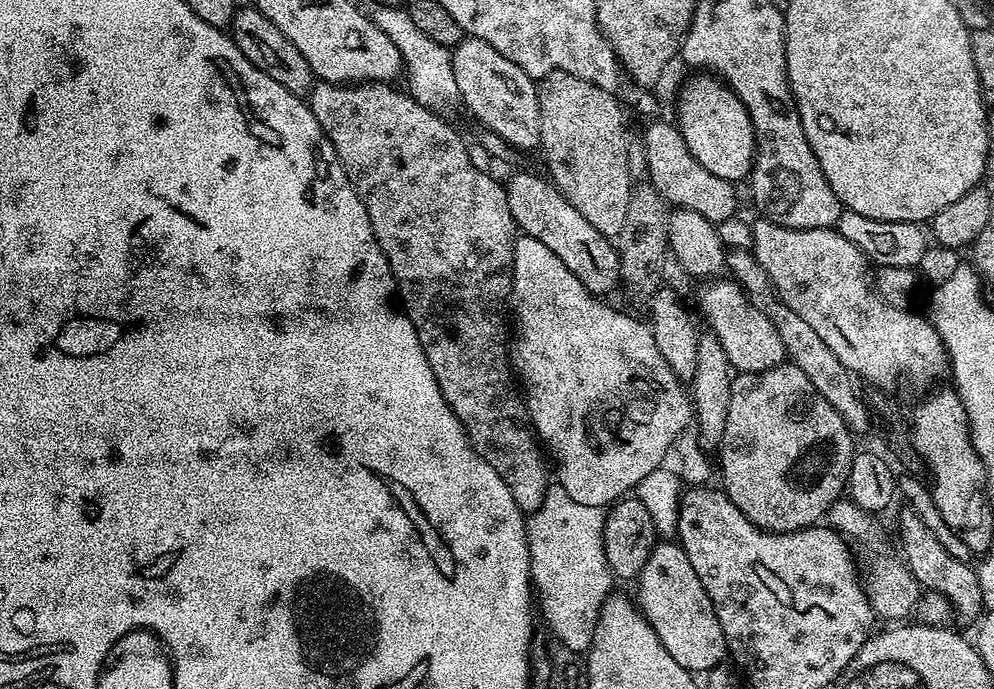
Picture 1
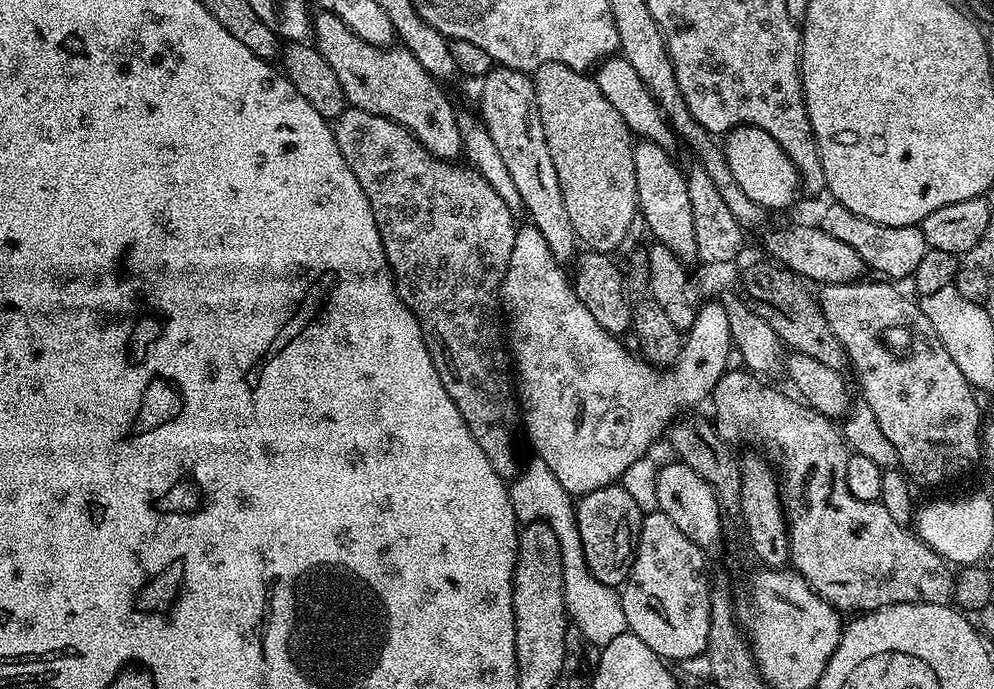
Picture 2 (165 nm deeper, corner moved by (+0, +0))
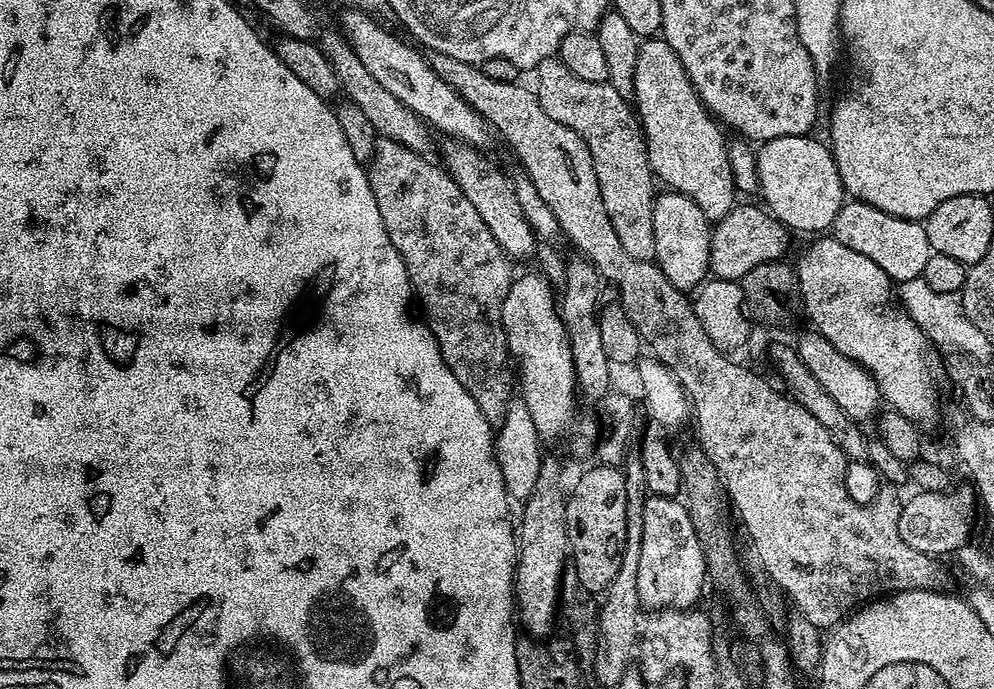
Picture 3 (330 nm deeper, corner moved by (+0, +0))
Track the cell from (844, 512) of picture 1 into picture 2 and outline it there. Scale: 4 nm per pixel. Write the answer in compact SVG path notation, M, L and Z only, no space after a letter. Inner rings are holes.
M729 370L714 386L710 397L710 405L716 411L714 415L714 427L718 435L725 442L733 442L732 440L741 440L744 444L761 444L768 451L767 457L774 461L775 467L778 469L778 483L784 501L784 511L788 517L788 545L790 546L790 564L795 571L799 572L802 578L806 578L806 582L811 586L812 590L819 594L827 604L839 610L841 613L847 614L863 614L873 612L879 608L886 606L894 606L895 604L947 604L953 603L952 591L956 585L954 568L951 568L943 559L941 553L936 552L930 546L926 546L921 542L920 537L908 531L905 525L899 524L890 518L889 511L879 500L871 500L870 502L862 502L858 498L854 498L854 494L850 494L850 486L846 486L846 462L850 455L850 449L844 442L844 438L839 427L834 425L833 417L824 416L821 412L814 411L807 404L801 402L795 395L787 396L784 392L779 392L776 388L771 388L759 375L753 374L748 370L735 372Z

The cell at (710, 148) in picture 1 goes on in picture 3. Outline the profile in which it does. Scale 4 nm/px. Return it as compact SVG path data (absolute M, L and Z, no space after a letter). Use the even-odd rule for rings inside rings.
M811 135L773 136L761 143L764 145L759 145L756 154L758 196L761 196L759 199L766 205L767 211L771 212L785 228L793 233L827 233L831 229L838 210L846 203L846 193L842 186L842 178L838 174L838 166L834 162L834 154L831 147L823 139L821 139L822 141L812 139Z

